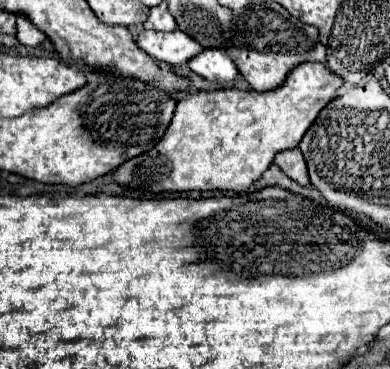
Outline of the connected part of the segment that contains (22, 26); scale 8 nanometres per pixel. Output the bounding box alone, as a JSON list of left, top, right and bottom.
[17,16,45,46]

